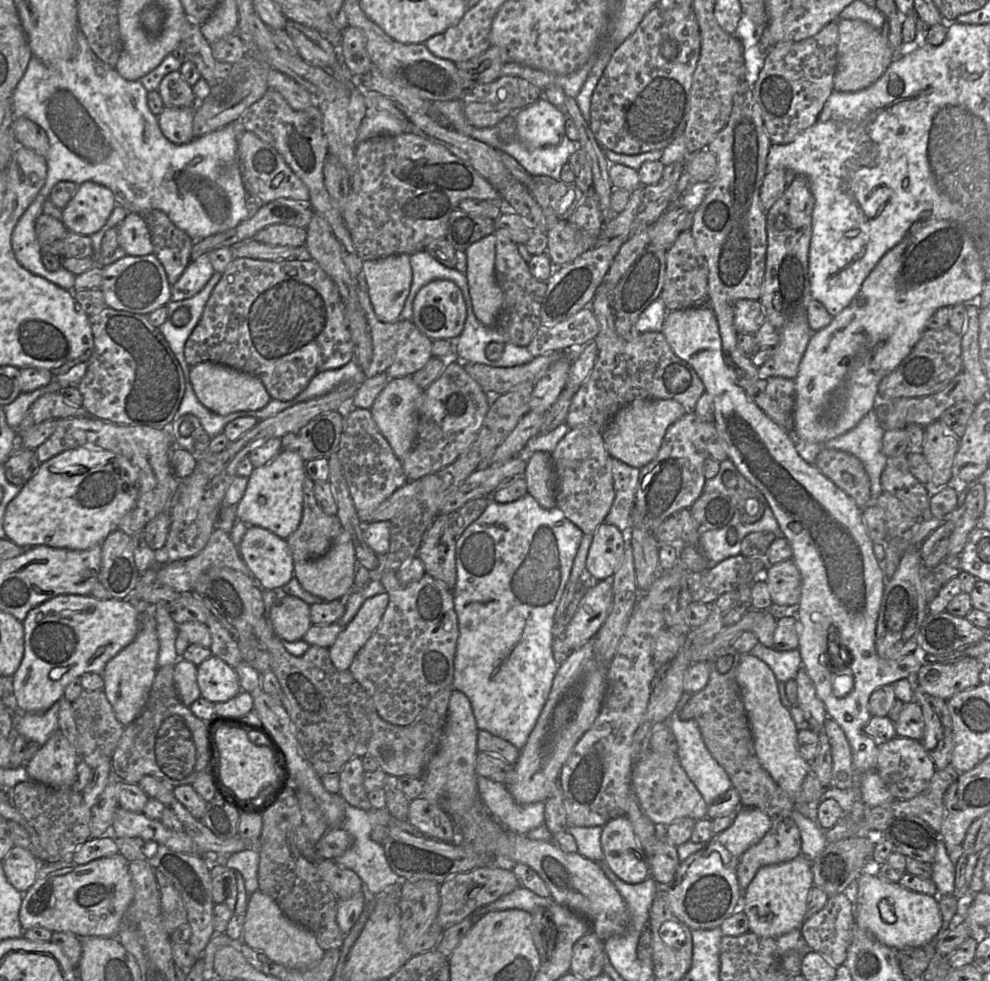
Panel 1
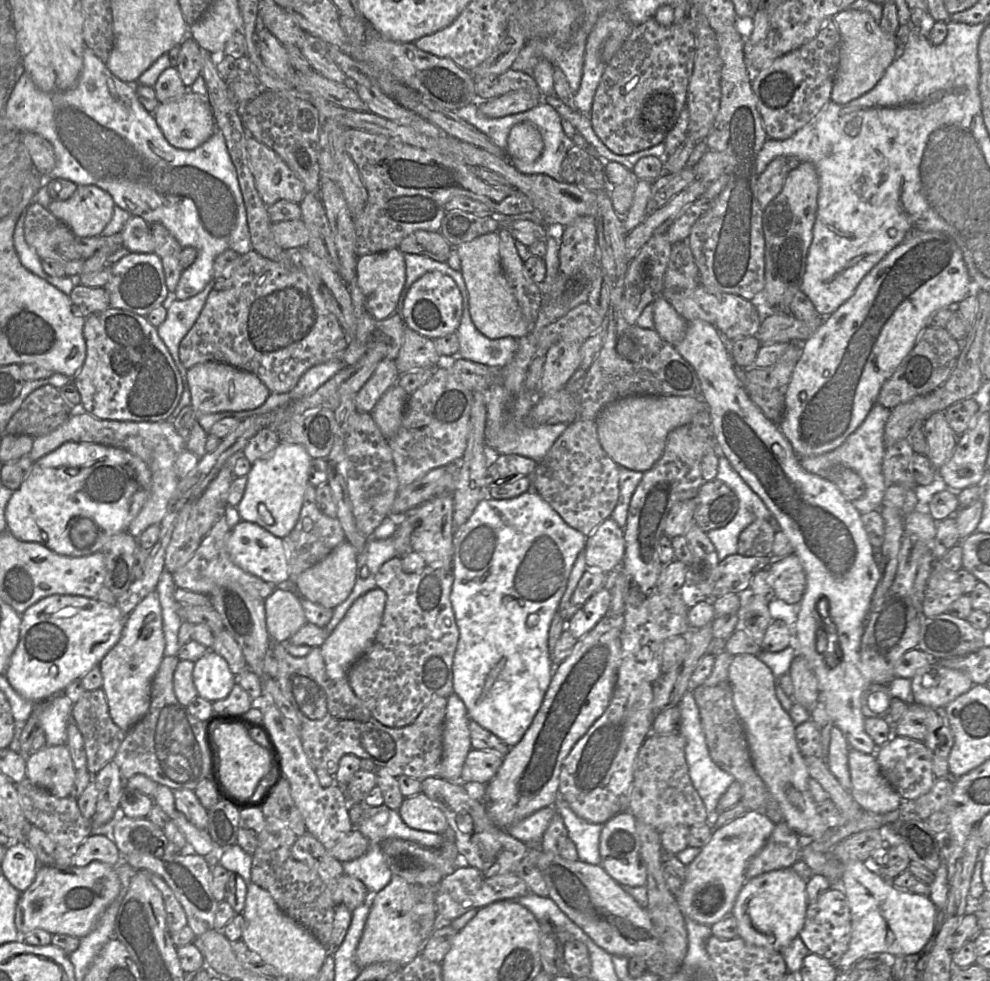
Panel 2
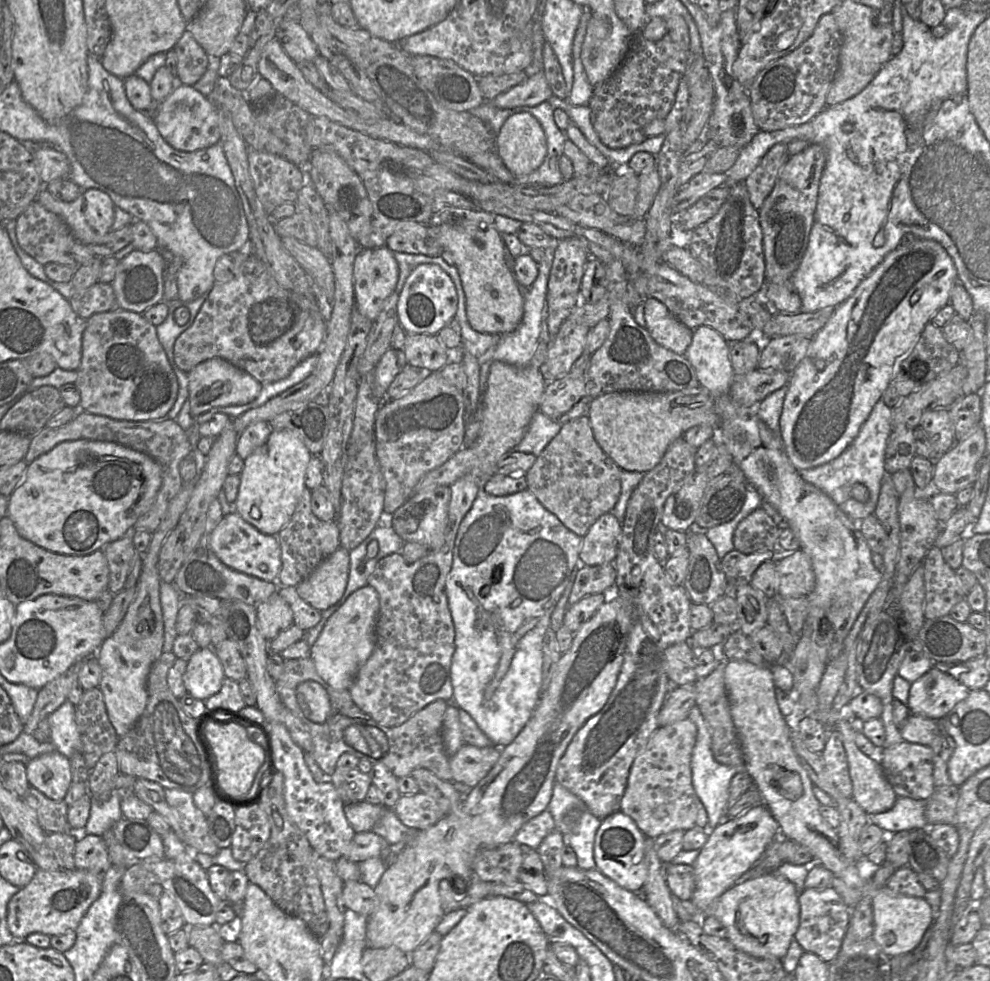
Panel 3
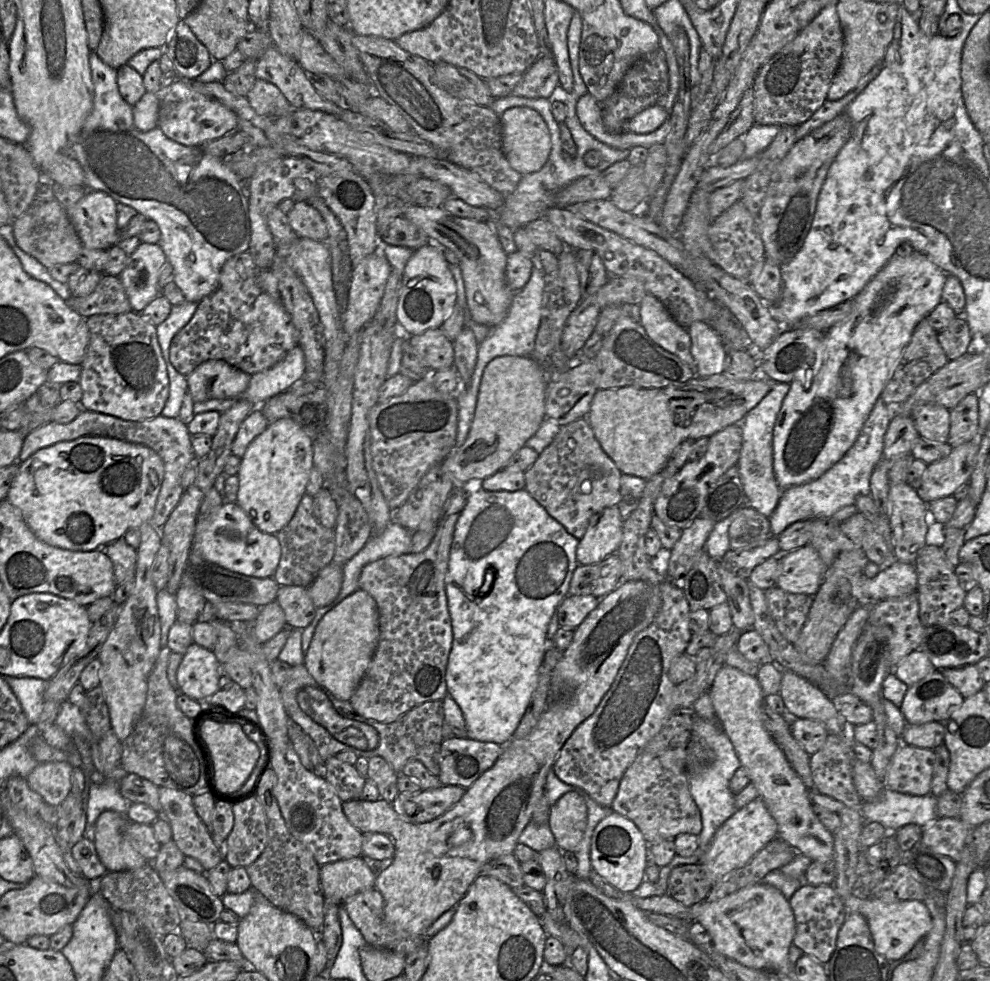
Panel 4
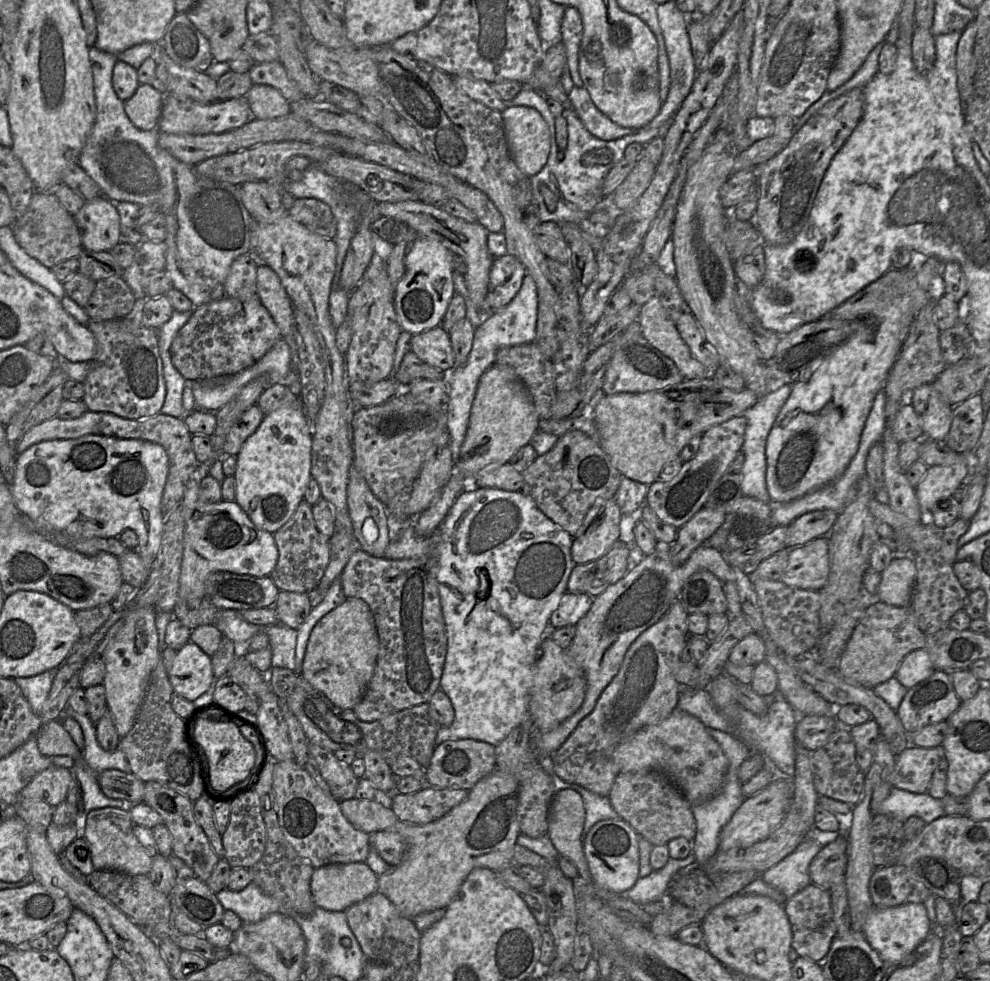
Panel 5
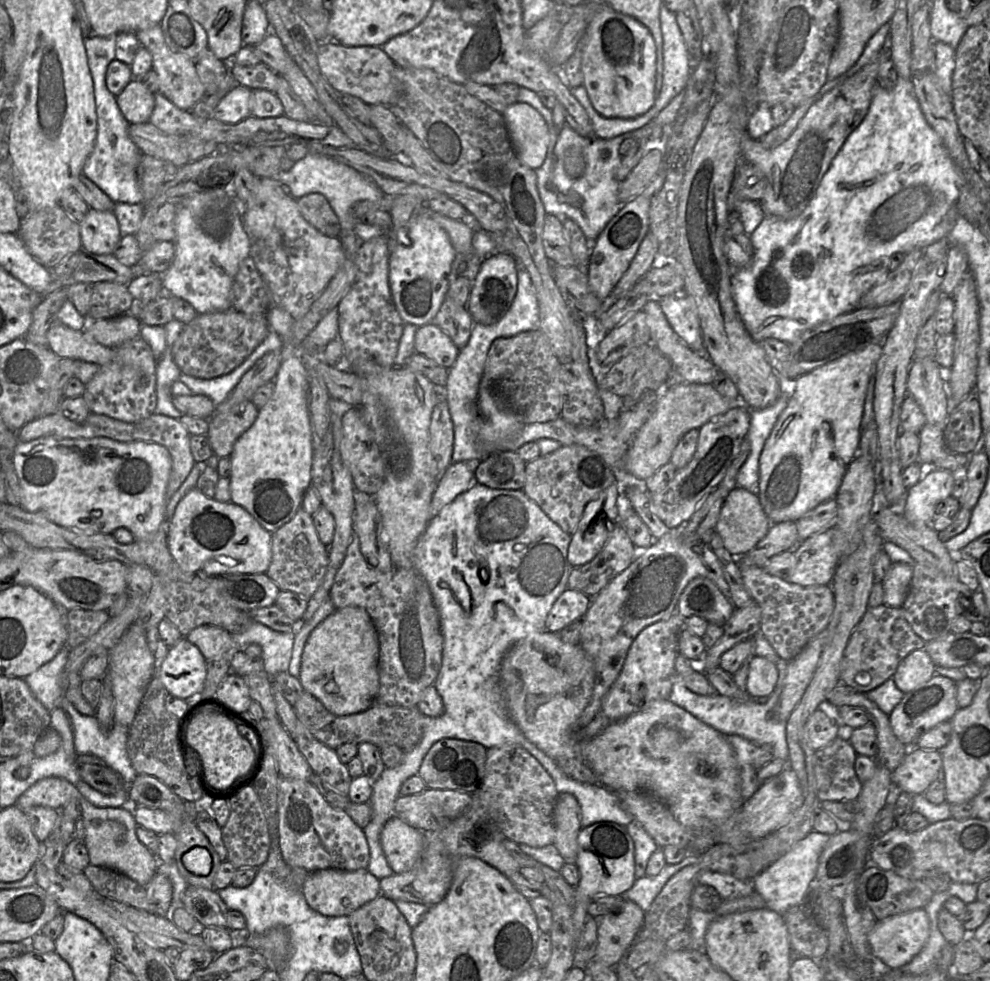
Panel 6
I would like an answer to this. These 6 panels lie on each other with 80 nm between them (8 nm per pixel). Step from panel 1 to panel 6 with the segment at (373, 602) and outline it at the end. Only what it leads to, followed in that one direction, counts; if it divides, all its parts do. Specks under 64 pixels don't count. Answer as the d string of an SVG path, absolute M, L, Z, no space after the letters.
M354 606L335 609L310 633L301 656L299 680L332 714L357 714L374 703L379 689L378 659L378 634L366 610Z

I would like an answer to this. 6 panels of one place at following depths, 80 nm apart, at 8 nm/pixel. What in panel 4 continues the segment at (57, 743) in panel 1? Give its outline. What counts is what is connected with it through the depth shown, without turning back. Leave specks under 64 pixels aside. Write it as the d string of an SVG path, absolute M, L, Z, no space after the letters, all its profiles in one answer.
M68 761L39 763L26 779L47 804L58 807L70 793L73 769Z

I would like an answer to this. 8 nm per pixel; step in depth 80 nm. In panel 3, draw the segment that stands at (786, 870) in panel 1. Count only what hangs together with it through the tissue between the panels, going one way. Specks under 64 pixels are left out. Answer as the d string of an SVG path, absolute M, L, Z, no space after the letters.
M773 872L744 882L737 882L719 896L704 912L697 910L690 900L674 898L674 909L683 918L716 917L726 928L729 940L737 949L756 958L783 959L799 927L799 892L795 885Z

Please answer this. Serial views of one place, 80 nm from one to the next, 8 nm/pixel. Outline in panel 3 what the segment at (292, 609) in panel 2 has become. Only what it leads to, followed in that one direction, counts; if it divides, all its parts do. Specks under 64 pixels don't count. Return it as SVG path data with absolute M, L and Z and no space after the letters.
M278 592L256 605L256 608L257 626L267 641L273 640L280 632L294 625L293 612Z

